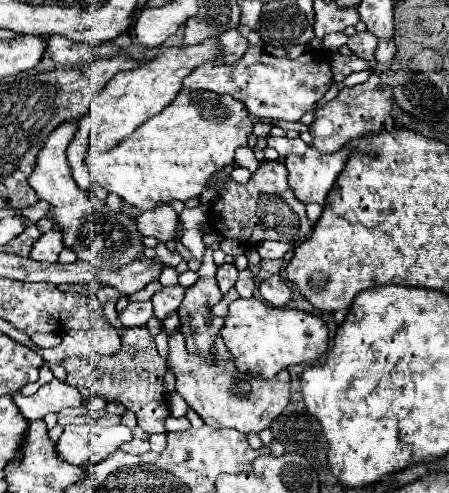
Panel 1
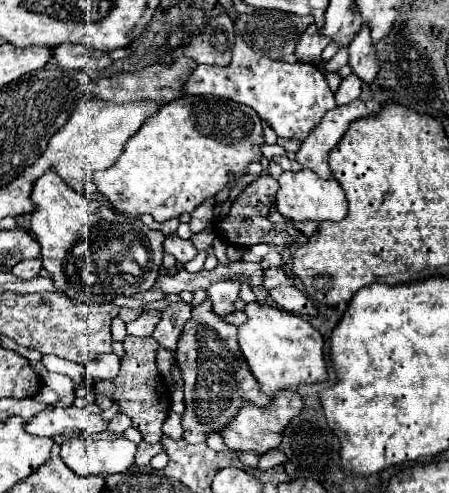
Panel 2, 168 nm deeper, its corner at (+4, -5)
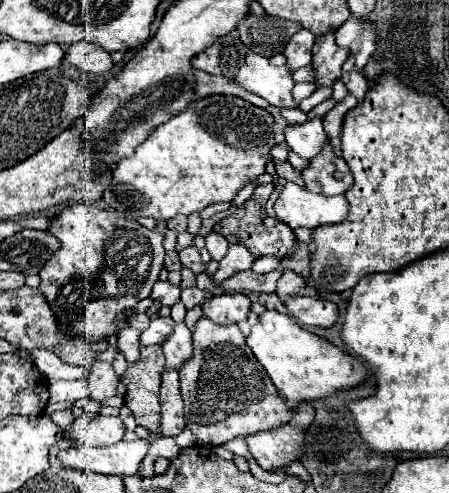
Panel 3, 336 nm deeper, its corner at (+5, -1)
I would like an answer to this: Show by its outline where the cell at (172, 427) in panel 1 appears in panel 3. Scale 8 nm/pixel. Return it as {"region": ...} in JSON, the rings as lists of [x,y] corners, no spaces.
{"region":[[[202,317],[192,333],[194,357],[180,369],[180,393],[184,399],[186,427],[196,435],[200,445],[218,447],[234,437],[248,437],[288,425],[294,417],[264,367],[246,345],[238,325],[216,325]]]}

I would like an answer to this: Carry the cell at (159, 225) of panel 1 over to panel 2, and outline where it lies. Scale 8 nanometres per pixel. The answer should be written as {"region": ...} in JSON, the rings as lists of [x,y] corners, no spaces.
{"region":[[[177,233],[165,235],[163,249],[165,249],[165,253],[171,253],[181,263],[187,263],[187,261],[191,261],[197,255],[197,249],[193,247],[193,243],[181,239]]]}

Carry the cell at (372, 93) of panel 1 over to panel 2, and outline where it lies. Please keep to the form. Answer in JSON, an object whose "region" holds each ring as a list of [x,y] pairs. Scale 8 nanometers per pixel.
{"region":[[[355,99],[349,105],[333,107],[333,111],[327,111],[317,127],[313,127],[309,137],[301,143],[301,149],[297,151],[297,161],[303,167],[315,171],[319,177],[329,177],[329,151],[341,141],[351,123],[367,115],[371,115],[371,109],[361,99]]]}

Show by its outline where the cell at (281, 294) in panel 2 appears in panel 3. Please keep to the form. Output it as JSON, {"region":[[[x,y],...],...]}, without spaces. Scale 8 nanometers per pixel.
{"region":[[[294,297],[294,299],[286,299],[284,305],[288,313],[306,327],[328,329],[338,319],[338,305],[332,301],[314,299],[314,297]]]}

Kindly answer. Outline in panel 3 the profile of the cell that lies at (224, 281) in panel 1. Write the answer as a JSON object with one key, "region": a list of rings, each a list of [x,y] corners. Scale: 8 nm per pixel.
{"region":[[[224,293],[206,301],[202,313],[204,317],[212,319],[218,325],[232,325],[248,319],[250,307],[252,307],[250,297],[242,293]]]}

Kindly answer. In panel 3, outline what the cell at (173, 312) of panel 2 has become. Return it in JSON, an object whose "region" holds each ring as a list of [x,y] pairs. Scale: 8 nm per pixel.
{"region":[[[178,323],[174,327],[174,333],[164,341],[162,345],[166,355],[166,369],[180,371],[180,367],[186,363],[186,359],[192,357],[192,333],[184,323]]]}

